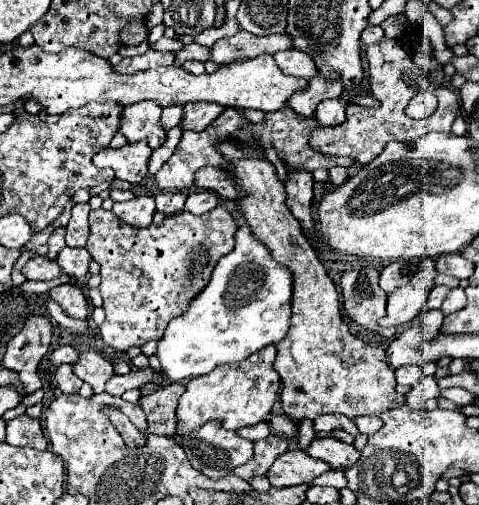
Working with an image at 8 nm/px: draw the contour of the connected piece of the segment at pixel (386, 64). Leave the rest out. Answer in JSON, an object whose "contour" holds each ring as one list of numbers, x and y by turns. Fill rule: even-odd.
{"contour":[[382,37,376,45,366,47,366,61,368,61,368,77,370,77,370,93,382,103,378,109,368,109,362,105,348,105,346,109,346,121,338,127,326,127,326,129,314,129,310,133,310,147,324,155,336,155,336,157,350,157,358,165,368,165,374,157,382,153,388,141,412,141,418,139,430,131,442,131,448,133,454,119,460,115,458,95,448,87,434,87,426,77,422,77,420,69,414,65,410,55,404,51,402,45,398,45,396,39],[406,77,412,77,418,81,416,85,408,85,404,81],[414,91,432,91,438,97,438,109,426,117,426,119,412,119,404,113,406,105,414,97]]}

